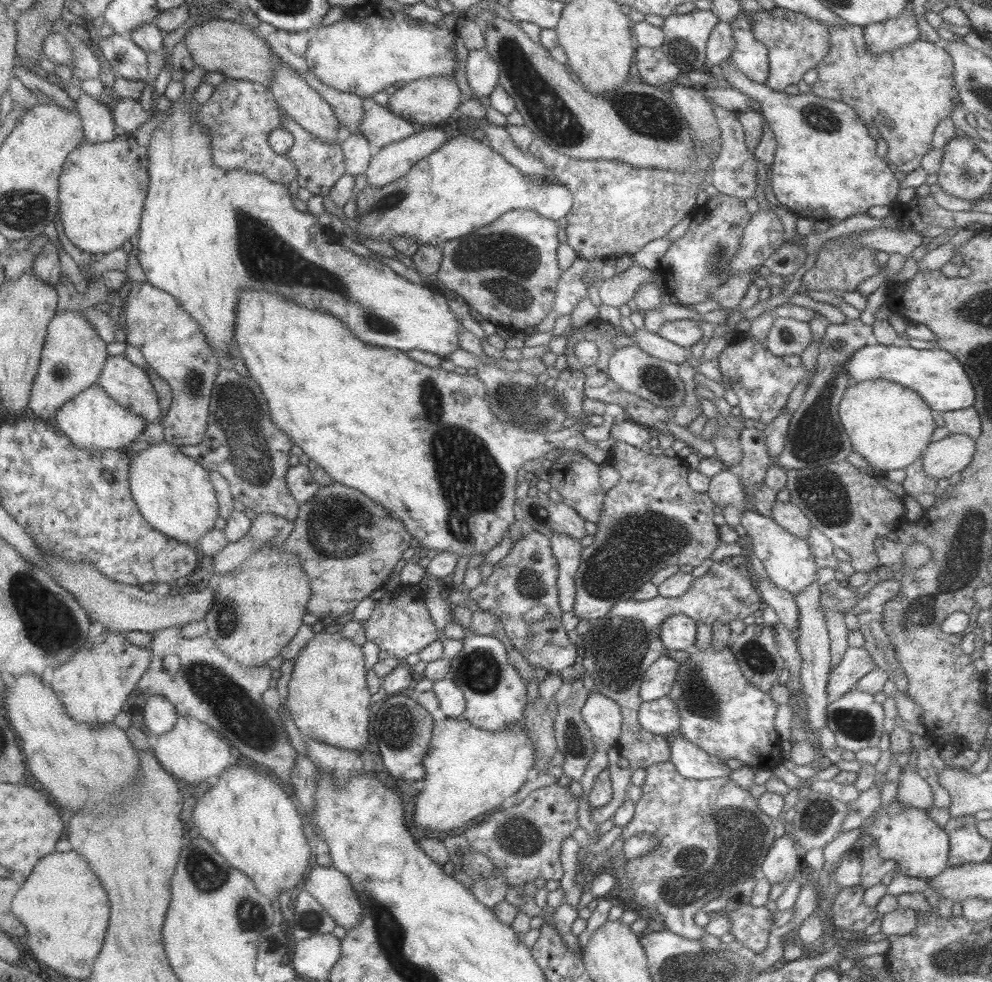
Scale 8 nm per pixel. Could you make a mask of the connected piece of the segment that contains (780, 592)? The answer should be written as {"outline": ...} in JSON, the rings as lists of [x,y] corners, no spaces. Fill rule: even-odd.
{"outline":[[[758,580],[758,594],[764,606],[770,606],[776,612],[780,623],[792,631],[794,638],[798,629],[798,606],[796,606],[795,596],[776,585],[772,585],[768,580]]]}

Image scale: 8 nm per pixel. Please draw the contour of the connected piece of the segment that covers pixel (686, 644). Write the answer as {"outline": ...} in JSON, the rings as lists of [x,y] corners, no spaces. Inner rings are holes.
{"outline":[[[676,614],[666,618],[660,627],[660,640],[667,650],[688,651],[696,642],[697,622],[689,616]]]}

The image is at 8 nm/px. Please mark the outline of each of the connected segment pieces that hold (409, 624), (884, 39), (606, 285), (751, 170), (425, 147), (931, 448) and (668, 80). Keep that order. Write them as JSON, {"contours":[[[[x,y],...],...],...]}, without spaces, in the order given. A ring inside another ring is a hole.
{"contours":[[[[402,584],[392,592],[390,602],[377,601],[370,618],[361,623],[368,641],[374,642],[381,650],[386,650],[388,655],[403,661],[409,654],[419,653],[438,639],[438,629],[425,605],[425,593],[416,589],[416,585]]],[[[907,7],[901,16],[893,20],[864,27],[863,37],[870,52],[878,55],[913,43],[920,35],[915,14],[911,7]]],[[[633,264],[622,273],[608,279],[603,278],[602,284],[597,288],[600,302],[616,308],[623,304],[632,305],[636,290],[646,282],[652,282],[652,271]]],[[[715,107],[716,120],[720,128],[722,147],[716,161],[712,162],[712,186],[726,196],[731,196],[746,202],[756,194],[756,170],[758,163],[753,152],[748,149],[746,144],[746,134],[739,121],[739,113],[730,112],[725,108]]],[[[440,128],[422,130],[412,136],[381,147],[365,170],[367,186],[380,188],[402,178],[419,160],[442,147],[450,137]]],[[[950,434],[938,442],[930,442],[922,455],[923,470],[932,479],[954,479],[972,462],[976,453],[975,440],[964,434]]],[[[661,48],[636,49],[636,68],[645,84],[657,87],[669,87],[678,82],[682,75],[676,64],[670,62]]]]}

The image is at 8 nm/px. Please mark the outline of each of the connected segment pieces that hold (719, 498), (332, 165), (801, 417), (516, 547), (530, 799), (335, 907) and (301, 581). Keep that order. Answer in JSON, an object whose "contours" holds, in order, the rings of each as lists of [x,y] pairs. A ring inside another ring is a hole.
{"contours":[[[[725,468],[718,472],[709,483],[709,490],[705,493],[718,507],[721,509],[721,514],[726,522],[734,529],[740,524],[740,516],[744,515],[750,507],[745,504],[746,494],[742,490],[741,480],[736,470]]],[[[282,113],[282,123],[280,127],[288,130],[294,138],[294,143],[290,150],[285,154],[288,160],[292,160],[292,164],[296,166],[298,175],[296,182],[304,195],[326,196],[334,183],[345,174],[346,164],[344,164],[344,152],[340,148],[340,141],[322,142],[316,136],[312,136],[307,130],[304,130],[299,124],[296,124],[288,115]]],[[[847,319],[844,324],[832,324],[820,339],[816,373],[812,375],[804,399],[798,409],[791,414],[788,435],[783,452],[776,465],[784,470],[801,470],[833,464],[845,460],[852,452],[848,436],[839,422],[839,404],[849,385],[846,362],[850,356],[866,345],[878,344],[873,328],[860,319]]],[[[530,531],[530,533],[522,535],[522,539],[518,538],[516,543],[511,544],[510,554],[493,567],[492,574],[484,577],[480,585],[467,590],[469,598],[475,600],[481,610],[499,618],[508,640],[511,640],[514,648],[526,657],[528,663],[536,668],[562,674],[564,668],[570,668],[574,664],[577,652],[576,645],[569,641],[568,634],[562,626],[563,612],[560,610],[558,598],[557,561],[552,553],[549,536],[538,531]]],[[[552,786],[532,791],[518,805],[501,811],[493,811],[469,824],[461,833],[468,844],[487,856],[494,867],[502,871],[509,886],[524,885],[536,878],[560,880],[564,868],[560,862],[562,839],[572,836],[578,824],[579,798],[574,796],[569,786]]],[[[316,865],[304,880],[304,891],[311,894],[336,925],[347,931],[359,924],[363,915],[356,892],[348,876],[334,867]]],[[[268,543],[244,560],[233,572],[215,576],[211,586],[216,595],[204,619],[207,633],[222,653],[246,667],[264,666],[268,664],[268,660],[280,655],[280,651],[290,643],[302,626],[302,618],[310,610],[312,601],[310,581],[298,556],[283,552],[281,547],[270,547]]]]}

